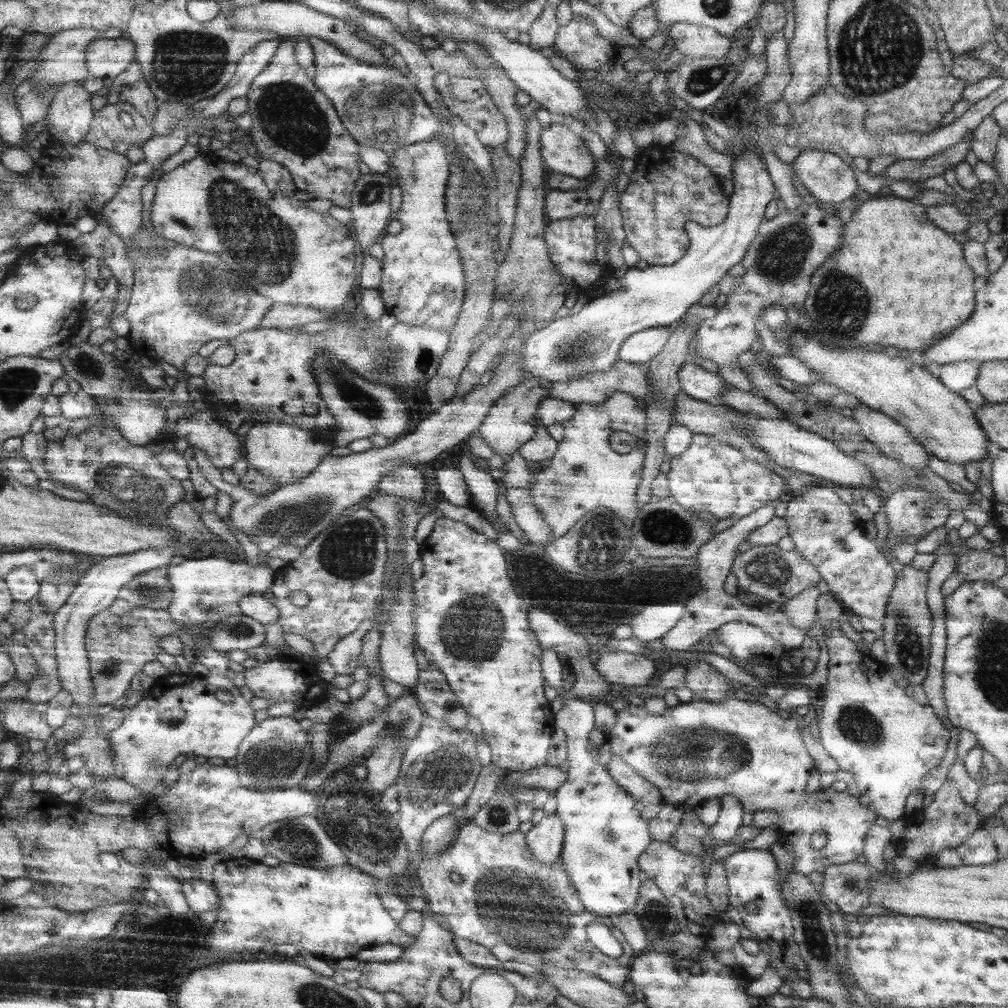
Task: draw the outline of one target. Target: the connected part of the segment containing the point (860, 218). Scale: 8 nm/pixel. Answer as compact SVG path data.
M894 195L873 196L862 202L844 219L842 250L811 276L812 290L809 290L802 310L806 308L808 320L814 326L814 332L818 332L816 340L828 348L880 344L898 350L924 352L944 334L962 326L974 310L975 276L964 259L962 246L953 235L930 224L925 207L909 199Z

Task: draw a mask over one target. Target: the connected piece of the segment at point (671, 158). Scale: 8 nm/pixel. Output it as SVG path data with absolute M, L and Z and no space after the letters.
M654 144L646 149L640 148L633 176L630 177L630 184L619 199L619 207L626 231L627 246L632 247L640 259L645 260L650 266L671 266L681 260L689 248L685 224L693 222L707 228L716 226L726 218L729 198L722 193L718 185L718 176L700 161L692 159L686 153L674 151L669 146Z

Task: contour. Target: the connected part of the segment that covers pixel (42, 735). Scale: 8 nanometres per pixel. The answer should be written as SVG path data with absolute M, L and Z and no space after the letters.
M15 700L14 706L8 709L2 718L3 724L13 737L22 735L28 739L40 739L47 743L56 732L44 714L40 714L33 707L26 707L22 702L15 702Z

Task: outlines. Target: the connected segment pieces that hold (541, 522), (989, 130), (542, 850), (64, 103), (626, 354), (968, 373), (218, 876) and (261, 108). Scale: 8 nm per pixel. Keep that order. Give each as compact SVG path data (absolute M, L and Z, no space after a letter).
M507 487L505 495L516 524L520 526L529 542L538 546L550 544L554 538L537 505L533 503L529 489Z
M988 116L971 135L970 149L974 152L978 161L988 163L994 168L997 143L1002 137L1000 126L994 122L992 116Z
M557 814L543 817L525 836L533 856L542 866L553 866L561 858L564 825Z
M81 82L62 85L46 119L54 141L59 140L66 145L80 145L86 142L86 137L90 135L90 130L94 127L96 116L93 96L94 94Z
M673 327L647 328L629 336L620 347L620 361L645 366L662 350Z
M965 360L939 366L936 375L946 388L961 395L962 390L974 386L980 367L978 361Z
M243 856L218 862L213 873L222 904L206 946L210 956L258 954L264 948L296 944L302 952L306 950L326 960L339 961L354 958L358 952L380 944L405 947L416 938L400 928L382 902L378 887L384 882L352 864L312 868L280 863L272 867Z
M290 36L283 38L270 66L261 72L250 90L249 104L253 118L250 129L258 156L262 160L272 160L285 164L294 176L294 181L300 191L310 193L313 199L330 199L336 206L352 209L354 206L354 190L362 179L360 164L362 164L362 146L356 137L349 132L337 112L334 101L318 88L314 77L296 59L296 42L300 38Z

